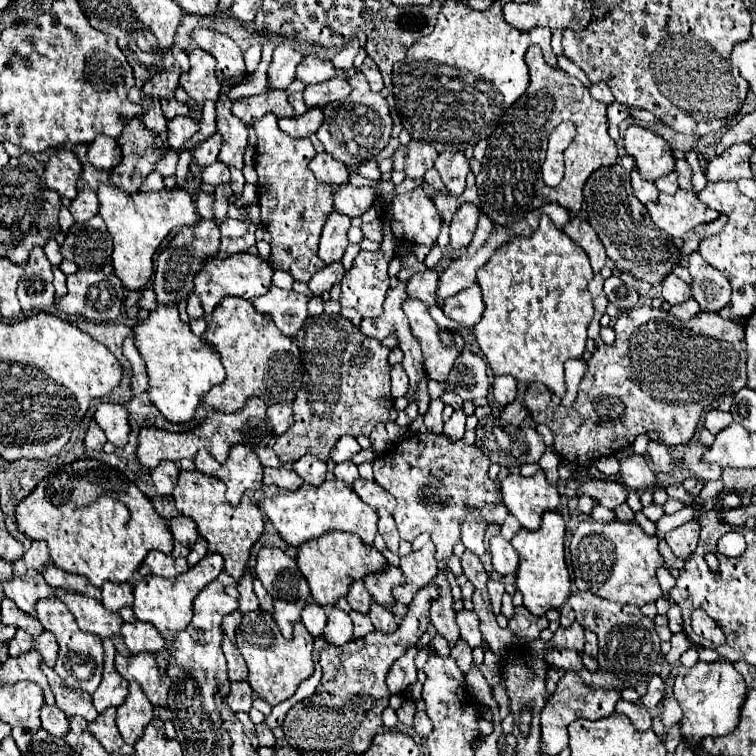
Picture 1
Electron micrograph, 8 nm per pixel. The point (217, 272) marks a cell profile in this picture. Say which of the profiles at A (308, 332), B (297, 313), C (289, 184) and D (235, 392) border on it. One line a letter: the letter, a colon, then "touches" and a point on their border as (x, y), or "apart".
A: apart
B: touches (263, 294)
C: touches (270, 265)
D: touches (227, 296)

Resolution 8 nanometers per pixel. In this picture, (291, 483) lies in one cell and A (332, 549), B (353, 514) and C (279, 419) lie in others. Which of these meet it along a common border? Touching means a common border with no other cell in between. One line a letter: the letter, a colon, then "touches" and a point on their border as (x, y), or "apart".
A: apart
B: touches (292, 490)
C: apart

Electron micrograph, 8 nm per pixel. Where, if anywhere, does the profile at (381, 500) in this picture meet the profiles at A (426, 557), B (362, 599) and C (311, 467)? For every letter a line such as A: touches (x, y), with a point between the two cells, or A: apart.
A: apart
B: apart
C: apart

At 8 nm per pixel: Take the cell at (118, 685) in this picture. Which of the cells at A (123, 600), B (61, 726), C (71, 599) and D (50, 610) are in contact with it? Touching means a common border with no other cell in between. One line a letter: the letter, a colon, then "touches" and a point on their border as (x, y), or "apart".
A: apart
B: apart
C: touches (113, 641)
D: touches (103, 666)

